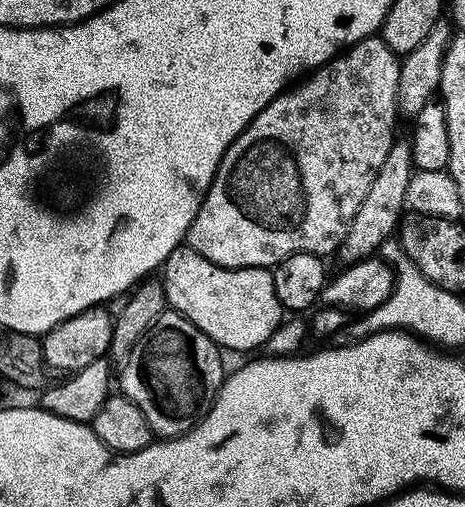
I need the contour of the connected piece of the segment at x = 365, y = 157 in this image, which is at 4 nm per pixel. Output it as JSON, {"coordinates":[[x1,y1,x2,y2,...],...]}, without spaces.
{"coordinates":[[371,36,347,46,335,58,319,66,309,76,303,77,297,84,282,91,248,123,238,139,226,150,218,171,214,173,212,184,202,198,200,208,190,225,188,245,200,256,212,260,218,266,230,266,241,270,243,266,261,266,273,268,280,260,296,252,308,252,319,256,333,255,339,244,344,240,348,228,352,224,352,216,360,212,360,204,364,204,364,196,368,196,368,188,372,188,372,180,376,180,376,172,380,172,380,164,384,164,384,156,388,156,388,148,396,141,394,134,394,117,399,117,398,85,400,84,400,68,402,63,399,55,380,36]]}

